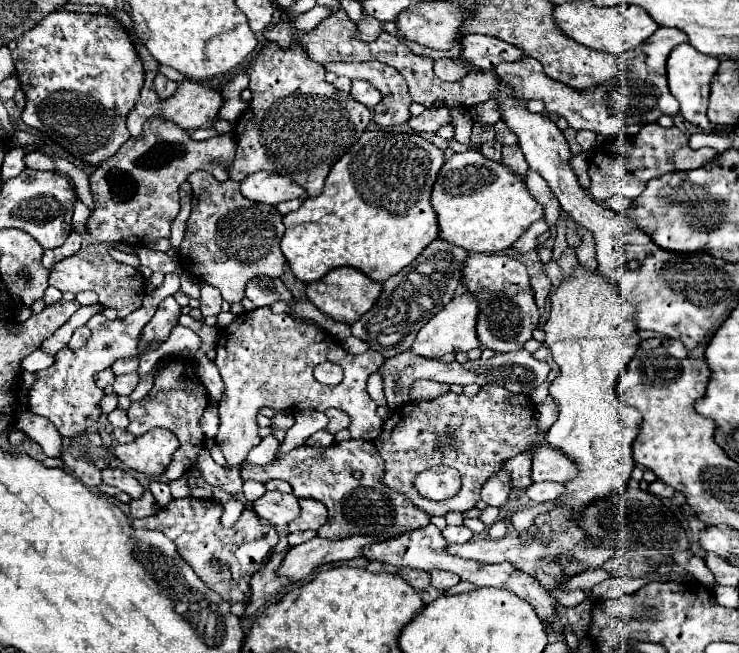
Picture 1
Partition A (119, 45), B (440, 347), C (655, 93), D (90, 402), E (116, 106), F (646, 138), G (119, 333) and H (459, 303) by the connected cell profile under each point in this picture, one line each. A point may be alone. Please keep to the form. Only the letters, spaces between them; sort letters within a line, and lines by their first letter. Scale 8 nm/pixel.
A E
B H
C
D G
F

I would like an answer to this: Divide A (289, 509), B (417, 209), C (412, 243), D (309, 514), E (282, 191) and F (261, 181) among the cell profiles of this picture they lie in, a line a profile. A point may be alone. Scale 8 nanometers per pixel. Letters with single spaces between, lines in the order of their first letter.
A
B C
D
E F

